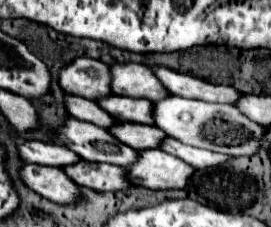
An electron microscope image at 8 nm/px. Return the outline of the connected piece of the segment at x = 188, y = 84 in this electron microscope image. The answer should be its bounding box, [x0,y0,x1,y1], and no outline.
[150,66,240,104]

